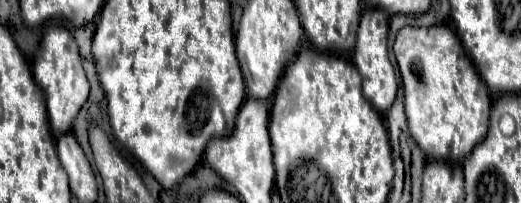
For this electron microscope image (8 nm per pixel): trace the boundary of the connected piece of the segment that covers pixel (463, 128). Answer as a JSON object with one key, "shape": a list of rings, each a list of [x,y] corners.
{"shape":[[[405,26],[393,44],[403,76],[409,132],[429,160],[463,160],[489,126],[491,98],[461,40],[449,26]]]}

